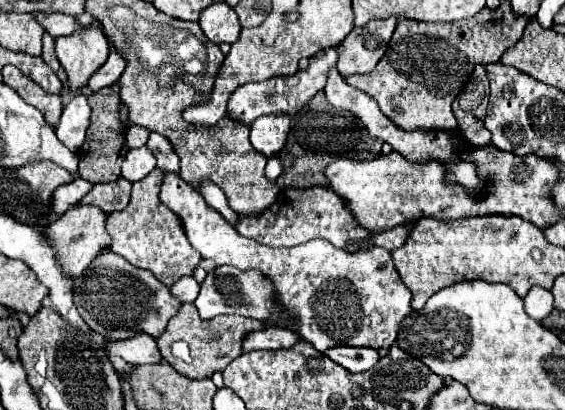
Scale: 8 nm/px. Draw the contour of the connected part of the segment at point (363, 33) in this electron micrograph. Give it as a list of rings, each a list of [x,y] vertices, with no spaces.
[[[373,19],[365,27],[353,29],[337,47],[337,71],[343,77],[371,73],[387,49],[395,23],[397,19]]]

